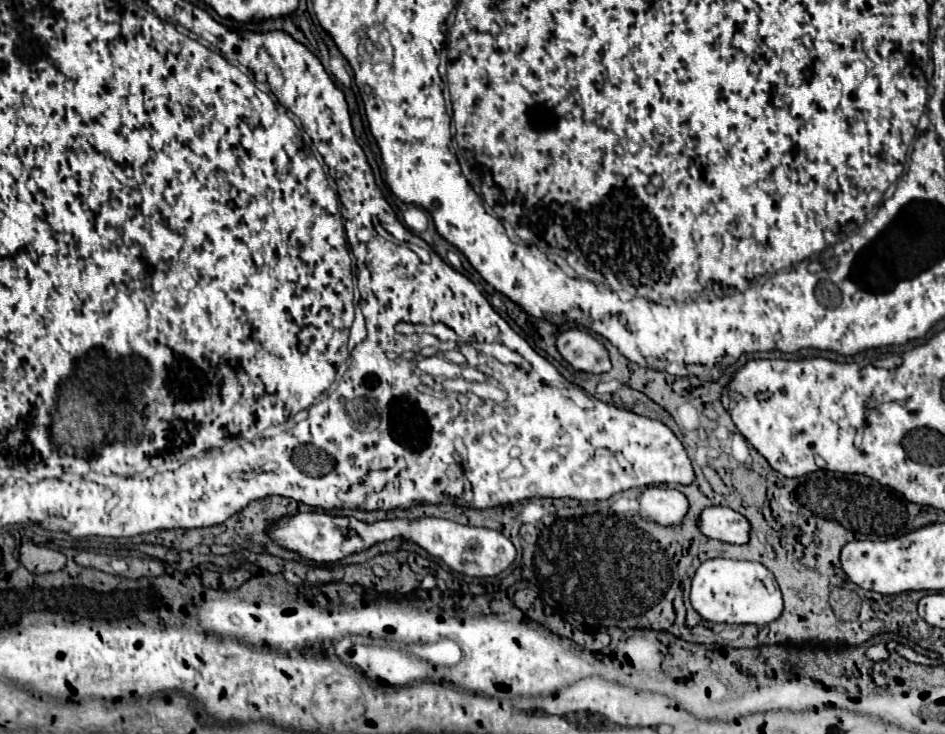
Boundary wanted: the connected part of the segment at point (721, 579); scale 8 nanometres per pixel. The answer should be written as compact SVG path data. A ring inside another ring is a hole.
M712 558L700 564L692 578L692 608L710 622L728 624L768 624L782 614L782 594L774 574L758 562Z

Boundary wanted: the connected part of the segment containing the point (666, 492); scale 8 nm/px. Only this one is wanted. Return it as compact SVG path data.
M650 486L640 496L640 516L658 524L680 524L688 510L688 500L680 490Z

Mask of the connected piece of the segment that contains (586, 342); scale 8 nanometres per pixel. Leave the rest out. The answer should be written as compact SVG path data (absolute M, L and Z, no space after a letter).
M570 328L558 334L556 348L562 358L576 370L602 374L610 370L610 356L602 342L598 342L592 334Z

